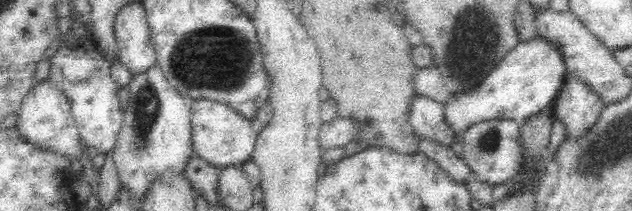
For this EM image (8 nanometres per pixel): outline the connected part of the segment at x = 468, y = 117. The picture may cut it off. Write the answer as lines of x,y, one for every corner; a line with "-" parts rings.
538,34
528,40
521,40
516,48
506,53
473,93
451,97
446,102
447,121
458,133
478,120
515,118
525,121
534,114
552,109
567,74
563,46
555,38

